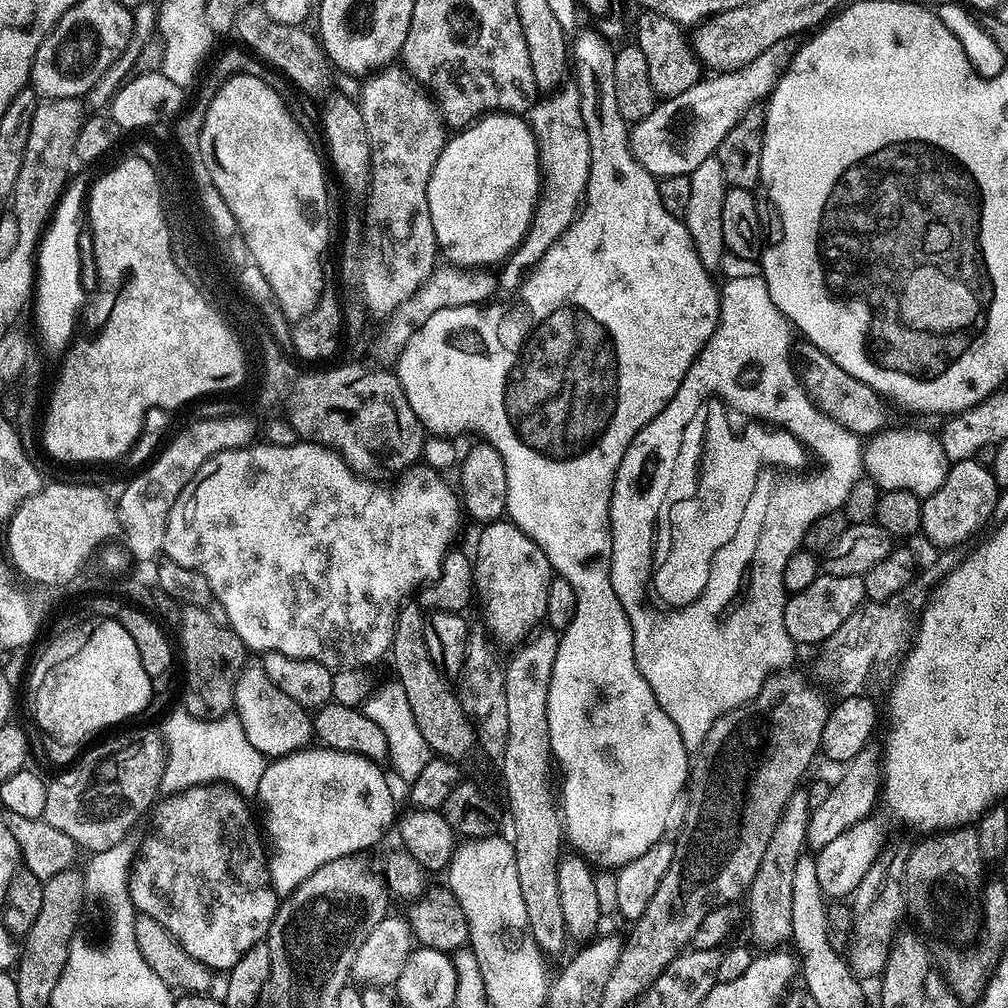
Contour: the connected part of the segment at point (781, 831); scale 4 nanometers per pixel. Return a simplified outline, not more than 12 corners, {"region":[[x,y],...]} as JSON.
{"region":[[807,791],[786,802],[748,887],[761,949],[791,941],[794,869],[806,852]]}

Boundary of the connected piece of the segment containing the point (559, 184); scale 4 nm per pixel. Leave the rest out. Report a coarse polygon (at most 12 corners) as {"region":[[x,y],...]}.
{"region":[[565,83],[526,119],[542,183],[501,289],[576,221],[588,190],[590,138],[580,92]]}

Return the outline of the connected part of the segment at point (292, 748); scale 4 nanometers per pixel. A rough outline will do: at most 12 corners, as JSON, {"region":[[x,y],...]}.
{"region":[[249,663],[234,714],[265,758],[313,743],[309,709]]}

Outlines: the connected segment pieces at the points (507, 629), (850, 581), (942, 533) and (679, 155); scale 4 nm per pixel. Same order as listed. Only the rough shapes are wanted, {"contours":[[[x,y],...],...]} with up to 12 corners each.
{"contours":[[[507,518],[485,524],[474,592],[487,635],[519,645],[544,620],[546,554]],[[821,574],[784,601],[793,644],[819,646],[865,603],[863,576]],[[975,458],[923,497],[920,532],[960,548],[993,519],[1001,489]],[[798,47],[661,99],[630,128],[654,177],[691,176],[767,101]]]}

